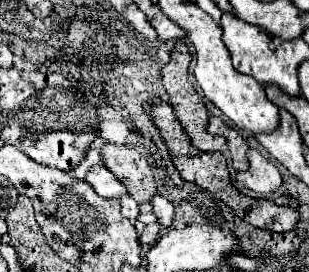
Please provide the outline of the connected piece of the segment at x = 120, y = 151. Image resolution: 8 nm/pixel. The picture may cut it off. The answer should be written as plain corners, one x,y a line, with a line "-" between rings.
105,143
101,147
101,159
137,203
147,203
157,193
151,165
137,149

